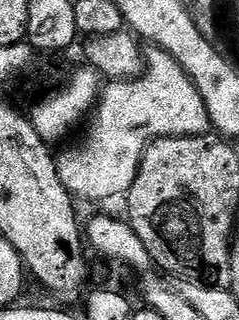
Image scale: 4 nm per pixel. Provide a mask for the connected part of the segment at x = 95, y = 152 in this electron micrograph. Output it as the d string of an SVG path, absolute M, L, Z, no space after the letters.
M156 47L150 51L146 53L145 67L140 76L134 80L112 80L100 91L93 109L94 115L90 117L91 129L88 130L87 137L80 144L73 145L68 152L58 153L61 182L65 182L72 197L80 201L126 197L137 178L145 150L154 140L164 140L166 136L202 136L212 127L209 110L189 74L185 74L185 70L168 52Z

